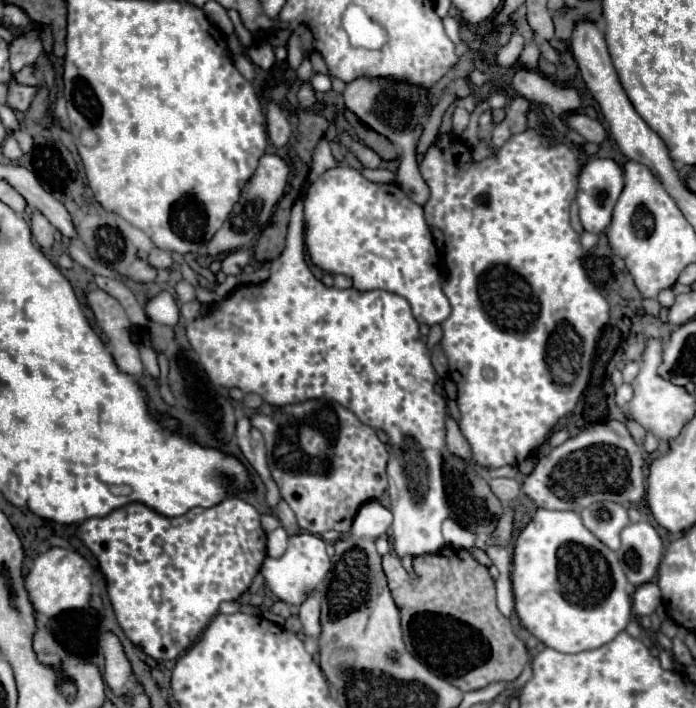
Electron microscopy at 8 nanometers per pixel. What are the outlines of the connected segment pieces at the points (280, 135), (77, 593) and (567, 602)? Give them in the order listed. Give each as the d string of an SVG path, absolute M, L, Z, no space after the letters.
M270 101L268 103L268 137L270 137L270 141L276 147L284 147L288 143L290 135L292 135L292 129L290 129L288 119L284 117L282 109L274 101Z
M54 547L34 561L34 567L30 569L26 577L26 589L30 593L30 601L34 609L46 617L54 617L62 611L70 609L84 609L90 601L90 591L92 591L92 565L76 551Z
M538 509L514 543L512 587L522 625L546 647L580 653L602 647L626 629L632 601L614 551L598 541L574 511Z

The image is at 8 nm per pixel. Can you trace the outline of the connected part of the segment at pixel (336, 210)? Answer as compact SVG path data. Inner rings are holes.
M352 167L328 169L312 183L304 201L306 249L314 265L332 275L342 273L352 277L354 289L384 289L402 295L410 303L418 323L436 325L450 315L450 301L442 291L438 273L438 249L434 245L430 225L424 219L422 207L408 199L410 197L396 183L372 183Z

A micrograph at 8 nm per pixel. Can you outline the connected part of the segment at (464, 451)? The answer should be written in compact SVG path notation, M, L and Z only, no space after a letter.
M448 417L448 421L446 421L446 447L452 455L456 455L464 461L470 461L470 445L466 443L464 435L458 429L458 423L452 417Z

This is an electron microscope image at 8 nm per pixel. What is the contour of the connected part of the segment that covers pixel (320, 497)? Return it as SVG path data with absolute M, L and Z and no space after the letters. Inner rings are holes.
M314 399L280 407L274 415L254 415L250 421L264 435L268 467L302 531L348 533L358 509L384 495L388 451L376 431L360 423L350 409Z

